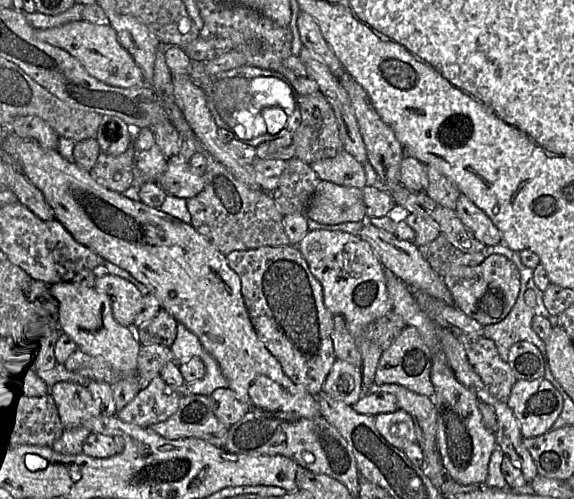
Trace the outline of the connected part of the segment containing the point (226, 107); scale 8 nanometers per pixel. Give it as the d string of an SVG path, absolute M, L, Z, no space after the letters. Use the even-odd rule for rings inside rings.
M244 65L207 76L201 89L218 128L231 131L235 139L244 144L258 147L266 141L293 137L300 125L297 95L286 77L277 71ZM269 107L279 107L287 115L286 126L274 135L268 132L264 119L264 111Z

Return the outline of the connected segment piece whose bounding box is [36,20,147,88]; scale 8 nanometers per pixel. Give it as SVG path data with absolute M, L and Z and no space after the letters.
M78 20L57 27L37 29L36 37L61 48L75 57L96 79L114 87L147 86L141 68L131 54L119 43L115 29L108 24L94 24Z

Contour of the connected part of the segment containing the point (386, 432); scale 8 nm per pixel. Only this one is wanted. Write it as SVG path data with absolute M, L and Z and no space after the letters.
M404 410L380 413L374 417L377 429L393 446L403 450L407 445L416 442L413 419Z

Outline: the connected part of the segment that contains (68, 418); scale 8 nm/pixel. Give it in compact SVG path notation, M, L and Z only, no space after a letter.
M59 382L50 388L64 429L80 426L84 421L100 415L100 409L86 386L73 382Z

